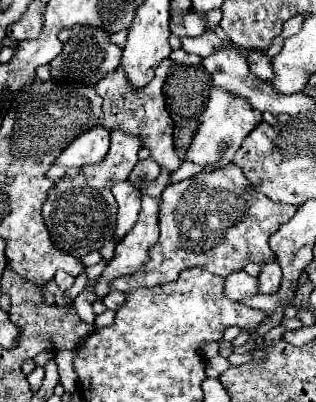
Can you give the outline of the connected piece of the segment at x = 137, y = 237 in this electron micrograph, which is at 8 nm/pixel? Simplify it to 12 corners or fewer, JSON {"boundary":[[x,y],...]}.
{"boundary":[[145,192],[133,230],[95,282],[105,298],[111,280],[139,272],[159,240],[159,204]]}

